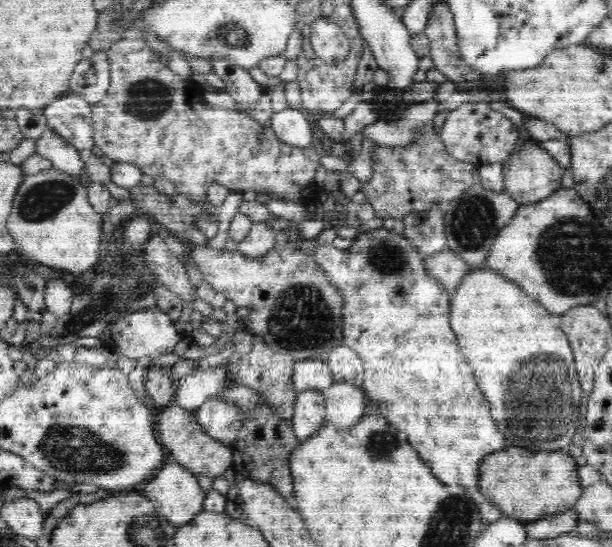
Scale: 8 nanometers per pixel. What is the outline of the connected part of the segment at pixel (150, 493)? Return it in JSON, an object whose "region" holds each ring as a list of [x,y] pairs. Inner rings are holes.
{"region":[[[169,459],[156,473],[152,479],[146,482],[142,493],[149,501],[155,503],[157,513],[168,519],[173,525],[185,525],[195,515],[204,511],[205,491],[199,486],[195,473],[183,467],[181,464]]]}

